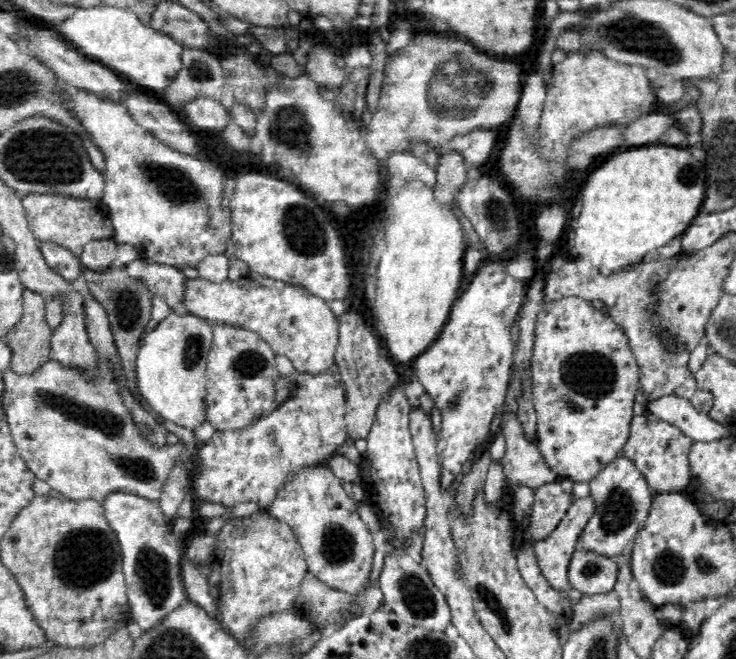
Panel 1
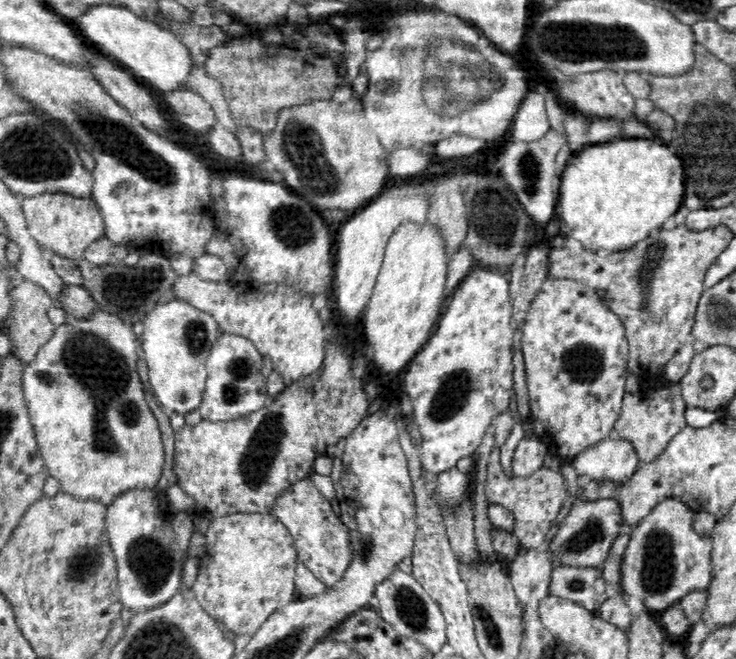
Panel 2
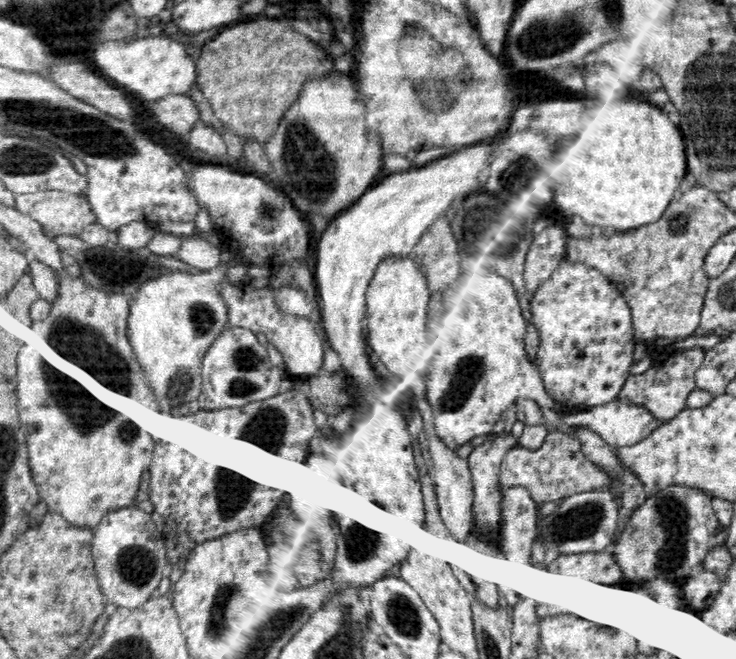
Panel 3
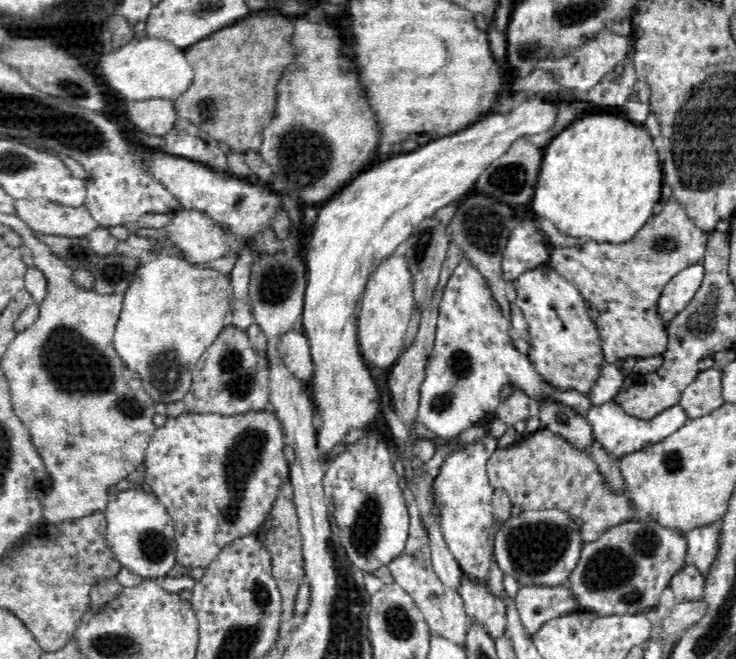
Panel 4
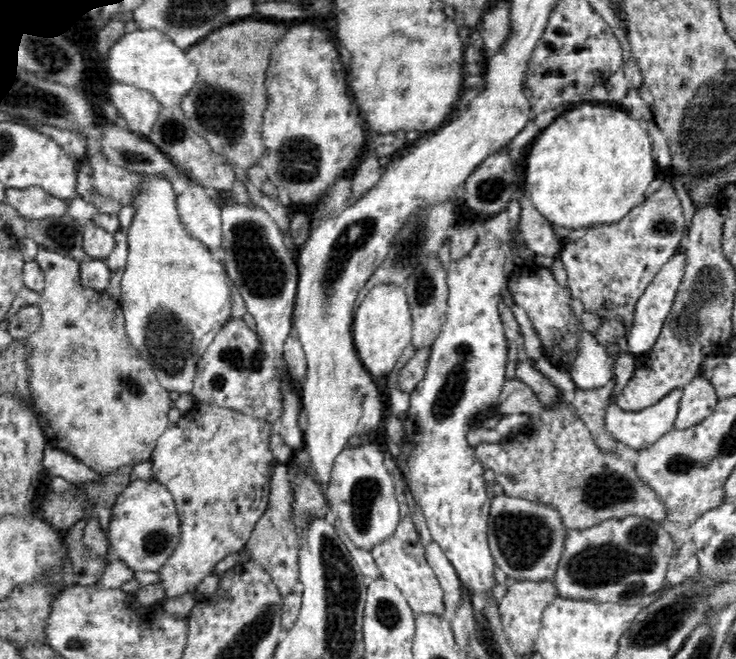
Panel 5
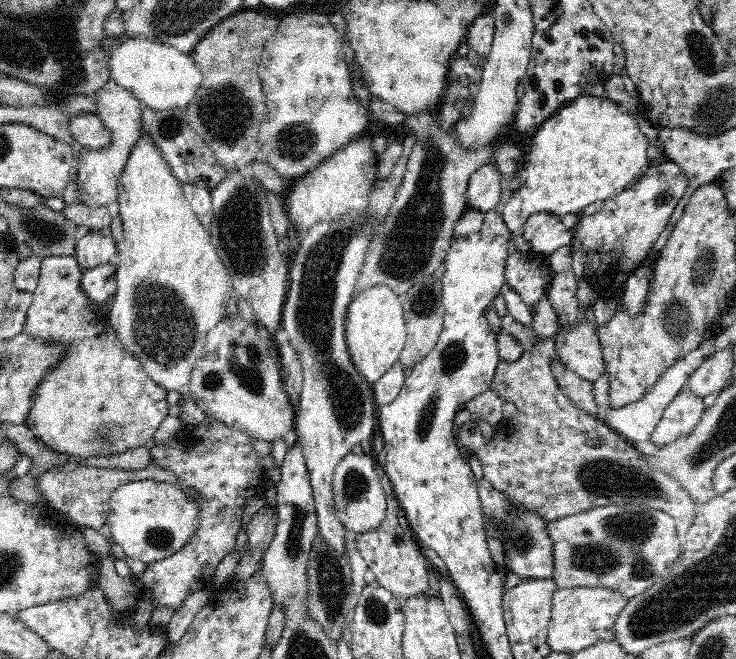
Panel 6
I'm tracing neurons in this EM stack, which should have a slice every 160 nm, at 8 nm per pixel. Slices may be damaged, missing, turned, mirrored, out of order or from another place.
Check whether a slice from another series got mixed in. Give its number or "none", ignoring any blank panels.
none

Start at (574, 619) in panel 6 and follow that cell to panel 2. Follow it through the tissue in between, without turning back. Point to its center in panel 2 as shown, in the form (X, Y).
(580, 630)

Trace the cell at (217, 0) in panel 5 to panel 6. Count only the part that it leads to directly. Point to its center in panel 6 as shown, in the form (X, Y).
(178, 5)

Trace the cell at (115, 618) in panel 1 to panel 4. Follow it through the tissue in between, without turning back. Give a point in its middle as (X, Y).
(49, 582)

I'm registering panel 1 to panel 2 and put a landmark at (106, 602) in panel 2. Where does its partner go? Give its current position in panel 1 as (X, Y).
(108, 591)

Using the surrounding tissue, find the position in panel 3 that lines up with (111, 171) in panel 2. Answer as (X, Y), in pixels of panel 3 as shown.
(111, 172)

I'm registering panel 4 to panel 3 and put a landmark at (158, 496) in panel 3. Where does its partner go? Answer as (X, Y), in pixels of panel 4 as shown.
(165, 483)

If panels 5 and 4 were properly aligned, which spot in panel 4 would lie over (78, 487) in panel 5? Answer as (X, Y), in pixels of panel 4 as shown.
(73, 488)

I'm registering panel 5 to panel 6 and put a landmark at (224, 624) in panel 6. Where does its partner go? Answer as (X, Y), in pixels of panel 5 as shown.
(226, 630)

